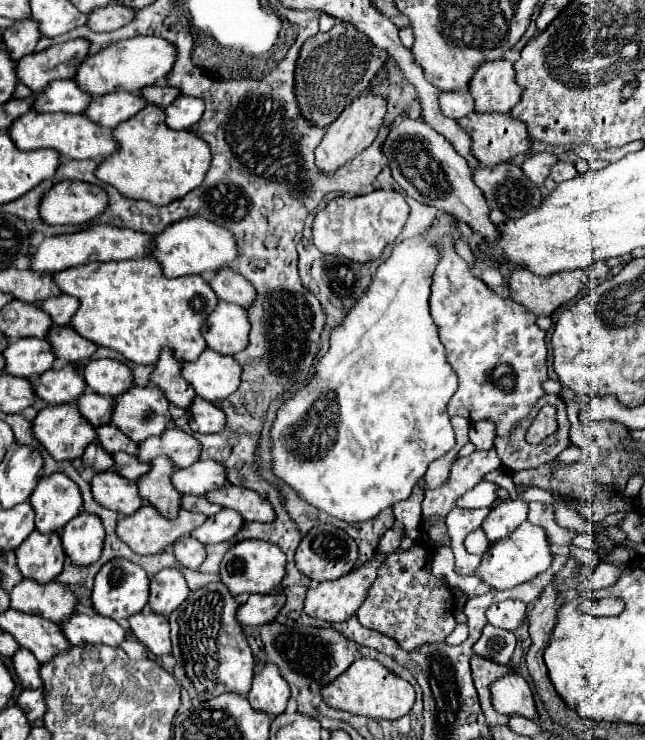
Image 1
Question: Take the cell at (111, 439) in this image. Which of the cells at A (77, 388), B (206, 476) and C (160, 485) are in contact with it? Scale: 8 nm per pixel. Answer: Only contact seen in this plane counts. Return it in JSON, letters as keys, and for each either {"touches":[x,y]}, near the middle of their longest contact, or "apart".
{"A":"apart","B":"apart","C":"apart"}

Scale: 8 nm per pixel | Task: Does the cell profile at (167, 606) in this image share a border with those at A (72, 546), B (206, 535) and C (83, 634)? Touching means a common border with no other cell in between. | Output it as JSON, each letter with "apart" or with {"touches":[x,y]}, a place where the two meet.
{"A":"apart","B":"apart","C":"apart"}

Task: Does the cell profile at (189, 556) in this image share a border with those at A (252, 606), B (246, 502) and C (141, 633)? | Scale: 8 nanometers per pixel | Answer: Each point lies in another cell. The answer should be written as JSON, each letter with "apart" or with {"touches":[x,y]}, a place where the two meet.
{"A":"apart","B":"apart","C":"apart"}

